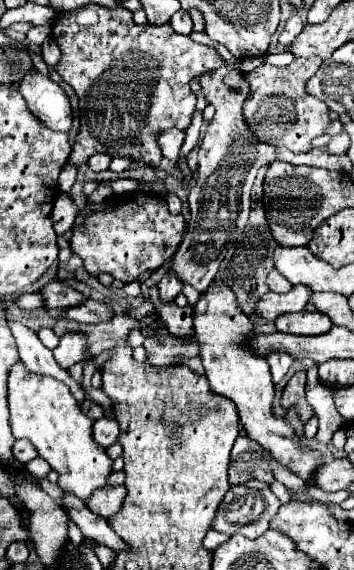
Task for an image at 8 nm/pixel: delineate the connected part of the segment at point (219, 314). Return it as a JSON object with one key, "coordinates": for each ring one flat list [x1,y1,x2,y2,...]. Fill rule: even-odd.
{"coordinates":[[221,283,207,291,195,305,193,329,201,343,201,361,211,389,235,403,241,425,253,441,263,445,275,459,279,459,279,463,283,463,283,467,287,465,289,471,295,473,299,479,311,483,315,471,323,465,323,453,303,445,295,429,283,417,275,417,275,385,271,381,269,365,267,359,255,357,251,351,243,349,243,341,247,339,247,335,253,333,253,325,249,317,239,309,235,293]]}

